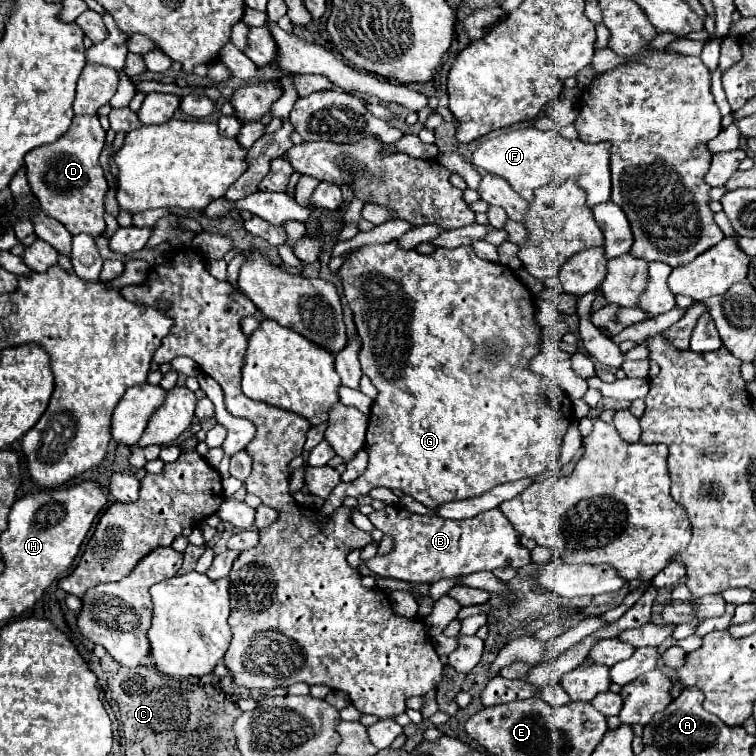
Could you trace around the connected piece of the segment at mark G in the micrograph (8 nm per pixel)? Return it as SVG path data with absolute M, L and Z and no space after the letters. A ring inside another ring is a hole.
M391 240L387 244L361 246L357 250L347 252L343 258L345 258L343 266L339 268L337 274L343 282L345 298L353 310L353 320L355 320L355 326L357 326L357 332L359 332L359 338L363 344L363 348L359 352L361 368L363 368L363 374L367 374L371 378L373 386L379 390L379 396L375 398L375 402L371 406L371 414L369 414L369 428L367 428L367 442L365 442L365 450L369 454L367 470L357 480L339 482L333 488L331 496L325 500L325 504L319 510L321 516L333 514L341 506L345 496L369 494L369 490L375 486L403 490L405 494L413 496L415 500L419 500L421 504L425 504L427 508L433 510L445 502L467 500L473 494L481 496L481 492L489 492L491 488L505 484L505 482L537 476L545 468L549 468L551 462L559 460L563 436L573 420L573 406L571 406L571 400L567 398L567 394L563 390L559 390L559 386L549 384L549 382L545 382L545 378L535 376L527 370L529 360L539 352L539 348L537 348L539 326L535 322L535 304L533 304L535 298L511 268L507 268L503 264L481 260L473 252L471 246L453 248L453 250L437 246L435 252L431 252L431 254L419 254L417 250L399 248L397 240Z

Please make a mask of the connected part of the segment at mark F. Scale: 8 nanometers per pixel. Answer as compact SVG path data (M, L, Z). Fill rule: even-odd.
M521 128L505 132L497 138L483 142L471 158L475 168L481 168L493 176L509 182L509 186L527 202L533 200L533 192L551 182L563 184L573 180L587 194L587 206L607 202L611 198L611 176L609 176L609 142L589 144L583 140L567 140L557 130L537 130Z

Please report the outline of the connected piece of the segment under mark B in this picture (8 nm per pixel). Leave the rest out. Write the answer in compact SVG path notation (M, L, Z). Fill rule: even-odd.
M385 506L383 510L373 510L369 514L369 520L377 530L383 534L389 534L393 538L393 548L387 554L375 554L373 558L365 560L365 566L379 576L389 576L397 580L407 582L427 582L433 584L443 578L455 578L463 574L473 574L479 570L495 570L495 568L523 568L531 562L531 552L519 542L519 532L513 528L513 524L505 518L505 514L499 508L481 512L467 520L443 520L439 516L421 516L405 510L403 506Z

